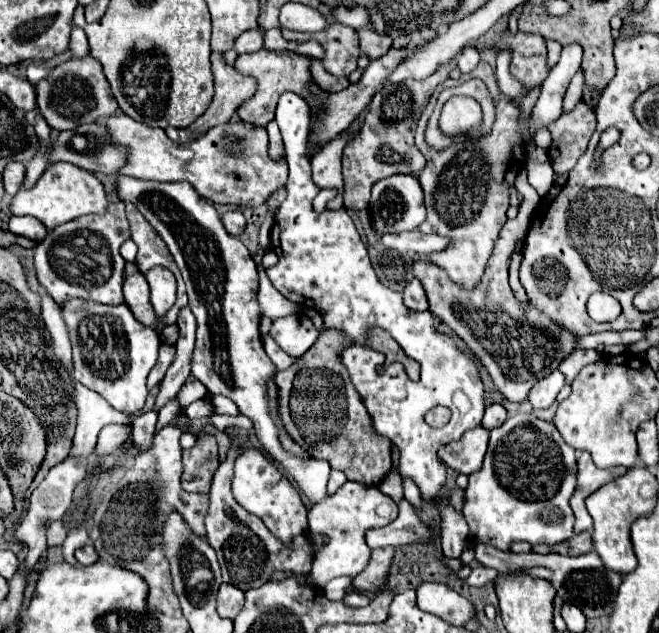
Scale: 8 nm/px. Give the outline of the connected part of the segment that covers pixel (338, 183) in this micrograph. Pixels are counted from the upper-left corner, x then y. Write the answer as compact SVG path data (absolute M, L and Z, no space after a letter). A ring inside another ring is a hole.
M336 137L330 143L324 145L320 153L312 157L312 179L318 189L342 189L342 171L340 171L340 161L342 161L342 147L350 139L346 137Z

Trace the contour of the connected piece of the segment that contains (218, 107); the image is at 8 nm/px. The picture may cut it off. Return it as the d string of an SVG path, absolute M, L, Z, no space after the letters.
M218 51L212 53L212 73L214 73L214 89L216 89L216 95L214 95L210 107L208 107L206 113L204 113L202 117L198 117L190 127L184 127L184 129L166 127L164 131L166 131L166 135L168 135L172 141L176 141L176 143L190 143L192 139L198 139L200 135L204 135L204 133L210 129L210 125L214 127L214 125L222 125L222 123L230 121L230 117L236 113L236 109L238 109L248 97L252 97L254 91L256 91L256 79L254 79L254 77L244 77L244 75L240 75L234 65L228 65L228 63L224 61L224 55L218 55Z

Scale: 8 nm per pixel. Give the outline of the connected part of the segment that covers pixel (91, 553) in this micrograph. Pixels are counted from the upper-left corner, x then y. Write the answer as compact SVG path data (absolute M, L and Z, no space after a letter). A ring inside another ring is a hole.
M84 545L84 547L76 549L76 551L74 551L74 557L76 557L76 561L78 561L80 565L92 565L92 563L98 561L98 555L96 555L96 551L94 551L92 545Z

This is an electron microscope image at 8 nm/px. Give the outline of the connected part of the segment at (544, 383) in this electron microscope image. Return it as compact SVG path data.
M552 371L548 377L540 379L528 393L528 401L536 409L546 409L556 401L556 395L564 387L564 375L560 371Z

